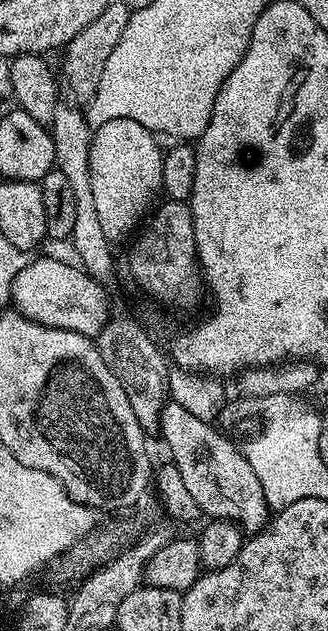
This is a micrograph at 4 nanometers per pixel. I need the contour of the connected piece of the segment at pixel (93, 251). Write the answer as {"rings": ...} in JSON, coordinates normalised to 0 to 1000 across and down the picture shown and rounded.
{"rings":[[[177,163],[155,195],[155,225],[168,225],[168,263],[189,273],[229,307],[229,365],[216,376],[223,399],[238,406],[244,423],[299,447],[329,445],[345,431],[348,388],[314,371],[302,338],[290,334],[290,314],[277,309],[277,225],[287,204],[262,179],[232,171],[232,163]]]}

